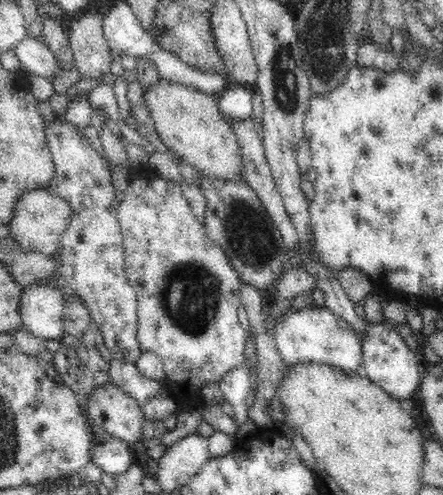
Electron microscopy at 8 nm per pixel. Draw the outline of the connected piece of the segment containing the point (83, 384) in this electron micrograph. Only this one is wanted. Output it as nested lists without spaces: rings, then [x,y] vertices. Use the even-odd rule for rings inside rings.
[[[63,292],[64,297],[64,320],[63,333],[60,340],[60,349],[53,354],[51,360],[52,367],[56,369],[56,373],[60,375],[60,381],[76,393],[80,411],[84,413],[88,425],[90,425],[90,442],[95,437],[95,430],[100,428],[95,424],[95,420],[89,415],[89,398],[92,393],[106,383],[111,382],[109,373],[111,362],[114,360],[112,351],[106,347],[106,341],[102,336],[102,331],[92,318],[90,311],[85,305],[85,300],[77,294],[67,294]]]

